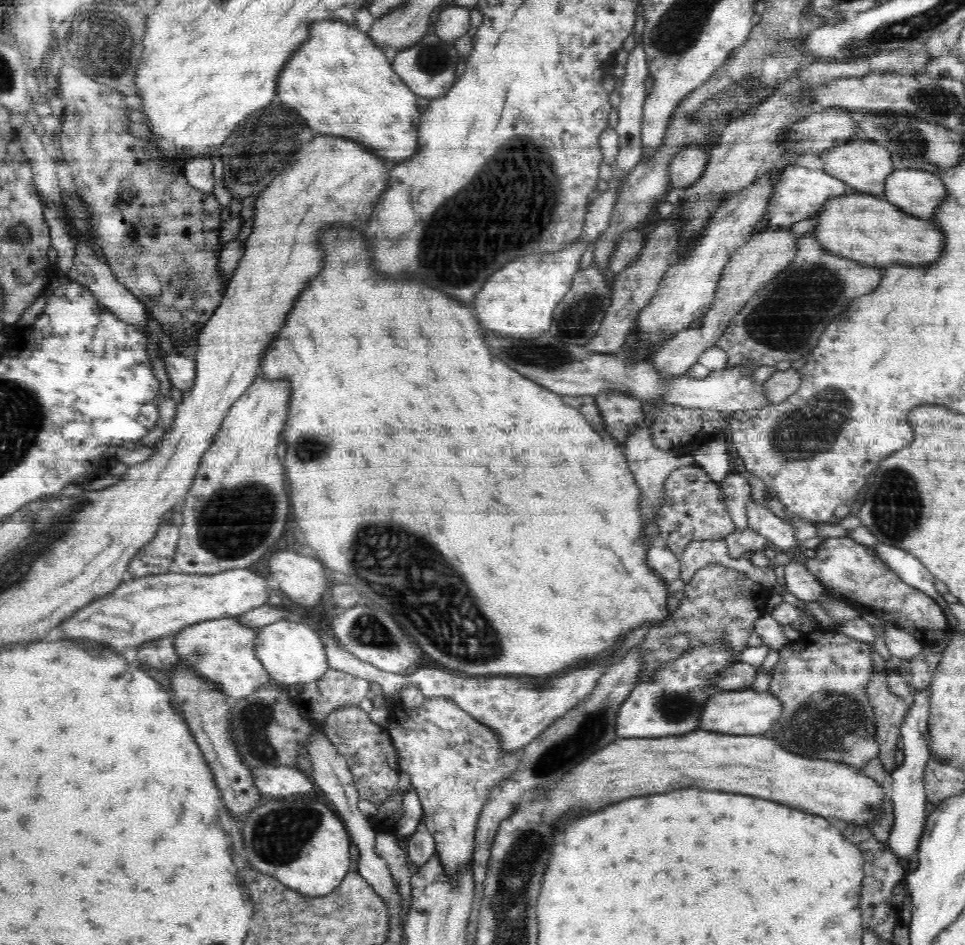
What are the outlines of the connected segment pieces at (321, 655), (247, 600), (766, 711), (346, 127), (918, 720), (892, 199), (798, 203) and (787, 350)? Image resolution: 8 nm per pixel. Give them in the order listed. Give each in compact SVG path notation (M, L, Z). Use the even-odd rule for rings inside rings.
M286 620L275 621L255 630L254 651L272 680L282 687L295 691L301 685L319 680L329 668L328 657L320 632L310 624Z
M232 568L218 574L186 573L170 570L170 574L150 574L148 576L130 579L130 582L120 584L114 592L106 597L88 602L62 622L64 634L68 638L99 642L110 647L114 652L124 652L126 648L138 648L154 639L164 639L172 633L178 633L183 628L198 624L205 620L238 616L252 608L266 605L268 597L273 593L266 579L251 568Z
M753 689L718 690L714 696L708 698L699 714L698 724L702 731L727 735L762 735L770 731L782 716L782 703L768 692L755 692Z
M321 20L312 24L310 40L306 40L296 51L294 60L285 65L282 76L277 78L278 96L275 100L294 109L316 134L352 139L374 152L374 156L382 156L392 162L405 162L417 154L421 119L416 106L417 94L396 74L384 50L356 24L338 20Z
M930 685L925 689L917 690L908 715L901 722L899 730L902 736L902 748L905 754L903 763L890 772L893 778L890 797L893 801L893 826L887 843L897 856L908 862L917 854L923 825L926 824L926 793L923 783L923 769L932 756L929 750L926 733L929 730L928 718L930 718Z
M904 167L892 171L890 176L886 177L882 198L900 208L903 213L918 216L922 220L930 220L930 216L934 216L934 208L942 204L944 196L946 196L946 187L942 186L942 179L934 176L934 173L925 169Z
M787 165L786 168L774 172L771 177L770 200L767 201L766 212L763 213L762 220L754 224L754 233L760 231L790 227L795 222L814 218L814 212L822 208L826 200L834 196L844 196L844 194L855 192L849 188L842 180L826 173L822 169L810 170L798 165Z
M814 235L799 236L795 241L795 250L795 258L786 266L786 270L778 272L758 289L716 340L715 347L728 355L726 367L746 366L756 370L761 366L776 367L776 362L781 360L795 361L808 356L817 346L826 325L843 313L856 297L874 292L882 280L882 274L876 268L827 252Z

